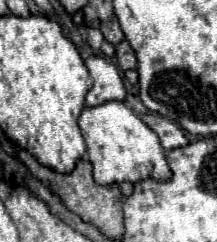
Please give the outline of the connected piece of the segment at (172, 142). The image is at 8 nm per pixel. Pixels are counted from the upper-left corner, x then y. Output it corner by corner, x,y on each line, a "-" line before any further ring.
144,115
142,119
144,119
144,123
146,123
150,129
154,129
154,131
160,135
162,147
164,147
166,151
188,145
188,139
186,139
184,131
180,131
180,127
178,127
174,121
166,119
166,117
156,117
156,115

